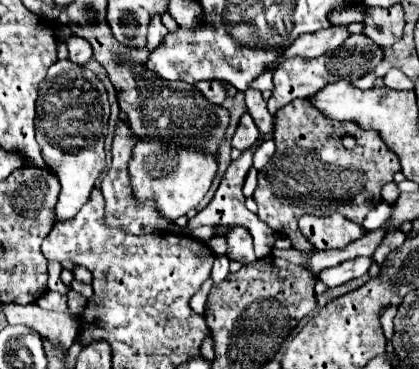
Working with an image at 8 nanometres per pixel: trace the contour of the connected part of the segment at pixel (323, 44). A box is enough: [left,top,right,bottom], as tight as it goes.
[282,26,350,60]

